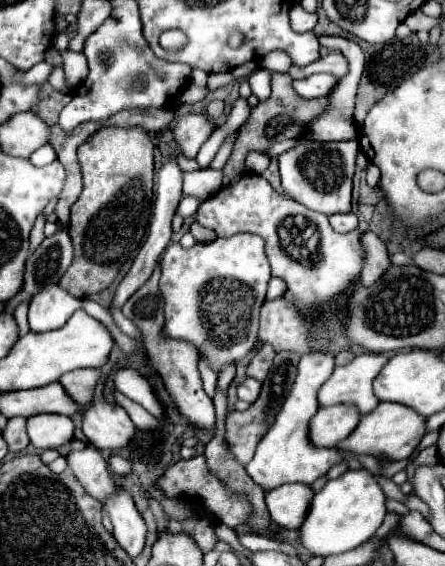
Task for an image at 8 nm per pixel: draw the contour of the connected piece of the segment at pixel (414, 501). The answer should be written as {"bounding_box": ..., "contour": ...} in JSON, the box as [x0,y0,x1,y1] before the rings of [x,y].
{"bounding_box":[405,494,429,518],"contour":[[[409,494],[409,496],[407,496],[405,506],[407,506],[409,510],[419,510],[419,512],[423,512],[423,514],[425,514],[425,518],[427,518],[427,514],[429,514],[427,504],[425,504],[425,502],[423,502],[419,496],[415,496],[415,494]]]}

